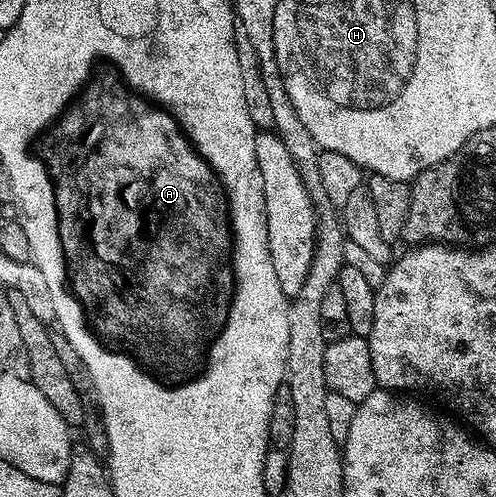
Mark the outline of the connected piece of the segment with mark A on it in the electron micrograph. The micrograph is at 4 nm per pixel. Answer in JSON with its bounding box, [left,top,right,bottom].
[41,73,235,384]

